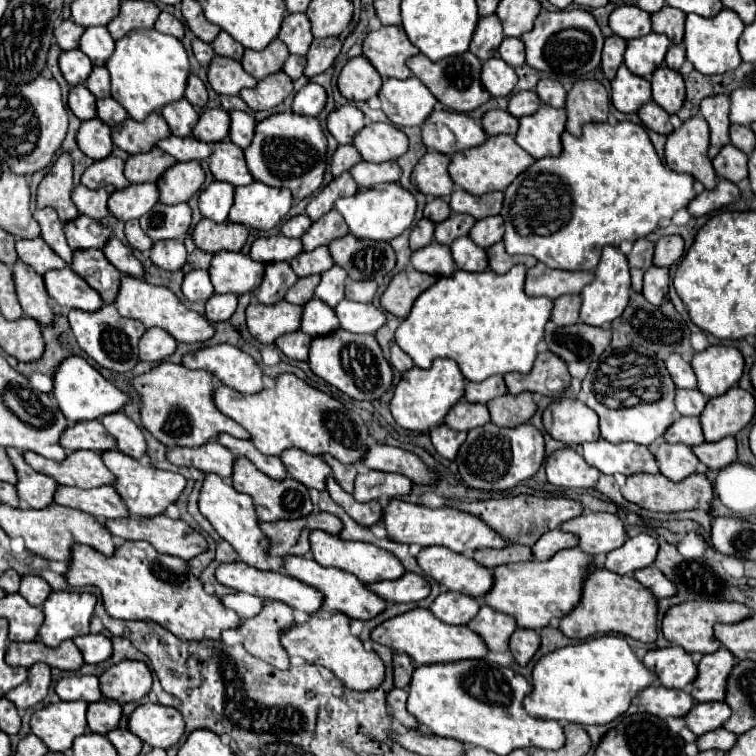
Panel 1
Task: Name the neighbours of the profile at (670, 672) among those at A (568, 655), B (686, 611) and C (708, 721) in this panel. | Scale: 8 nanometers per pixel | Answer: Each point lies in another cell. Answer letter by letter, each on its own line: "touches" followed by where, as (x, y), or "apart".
A: touches (649, 670)
B: touches (682, 647)
C: apart

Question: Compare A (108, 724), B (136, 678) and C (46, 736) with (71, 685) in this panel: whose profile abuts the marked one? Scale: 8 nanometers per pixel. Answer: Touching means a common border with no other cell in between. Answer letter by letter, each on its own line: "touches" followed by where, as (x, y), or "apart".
A: touches (96, 701)
B: touches (100, 686)
C: touches (75, 700)

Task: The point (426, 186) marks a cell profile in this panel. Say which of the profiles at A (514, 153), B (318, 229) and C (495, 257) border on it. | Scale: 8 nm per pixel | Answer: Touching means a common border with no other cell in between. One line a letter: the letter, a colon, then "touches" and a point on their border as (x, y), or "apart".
A: touches (450, 174)
B: apart
C: apart

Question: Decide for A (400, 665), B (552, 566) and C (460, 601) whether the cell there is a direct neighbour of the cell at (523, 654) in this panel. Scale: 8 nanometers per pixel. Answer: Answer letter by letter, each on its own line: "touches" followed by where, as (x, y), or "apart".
A: apart
B: touches (527, 628)
C: apart

